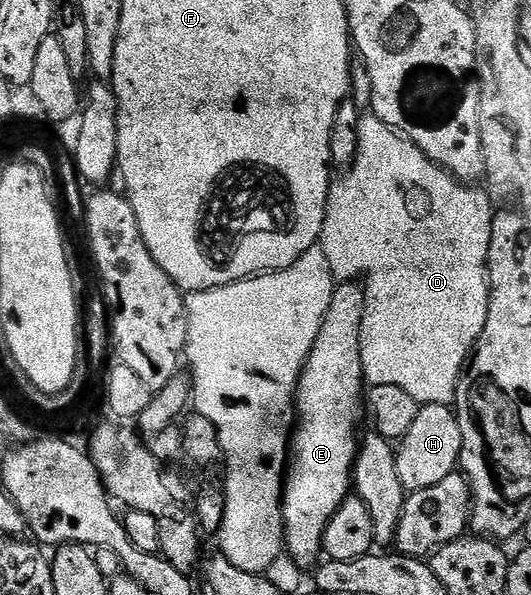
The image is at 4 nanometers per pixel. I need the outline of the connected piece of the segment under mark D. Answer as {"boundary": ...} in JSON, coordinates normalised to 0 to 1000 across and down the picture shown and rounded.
{"boundary":[[[701,190],[676,198],[674,215],[678,217],[678,237],[674,239],[667,272],[661,274],[657,281],[650,282],[650,286],[638,292],[644,296],[640,296],[638,301],[635,296],[621,311],[621,323],[618,324],[618,351],[614,353],[614,363],[610,365],[610,385],[606,387],[603,413],[610,418],[610,432],[618,432],[618,439],[621,440],[621,457],[627,459],[631,471],[685,472],[689,486],[689,518],[685,519],[685,539],[682,541],[682,551],[678,553],[678,600],[682,602],[684,639],[687,639],[697,650],[706,650],[708,647],[746,647],[751,654],[763,654],[768,661],[776,661],[776,667],[791,681],[806,677],[819,677],[821,681],[853,679],[855,662],[863,657],[863,635],[870,632],[872,622],[893,588],[893,578],[898,576],[902,566],[906,566],[908,555],[915,545],[915,534],[919,533],[919,513],[923,511],[923,461],[919,459],[915,447],[919,445],[919,412],[927,405],[927,371],[934,360],[934,348],[928,348],[932,343],[927,339],[925,329],[917,326],[913,319],[908,319],[910,323],[898,321],[898,318],[893,316],[898,313],[879,311],[872,303],[857,301],[847,289],[838,287],[832,279],[808,267],[804,261],[774,237],[774,234],[765,232],[757,222],[742,218],[742,215],[731,212],[723,203],[716,203]]]}

